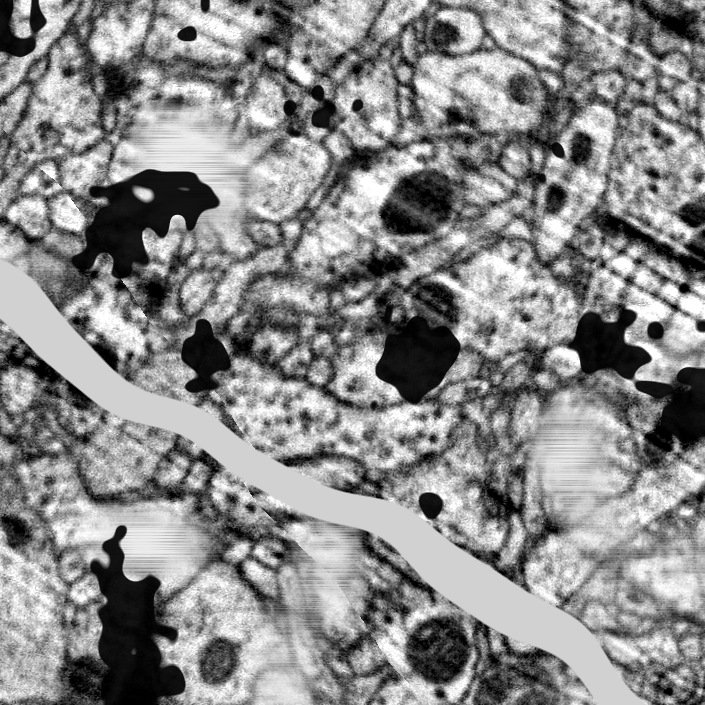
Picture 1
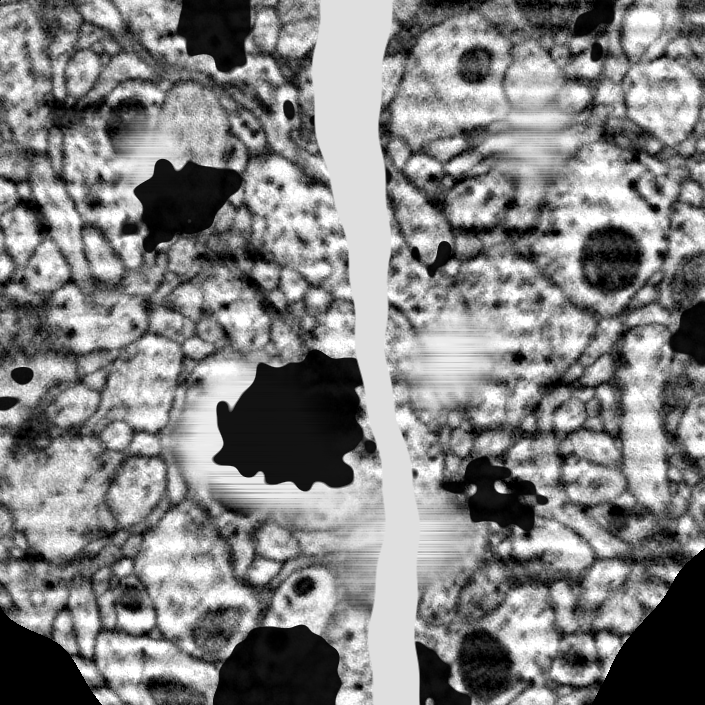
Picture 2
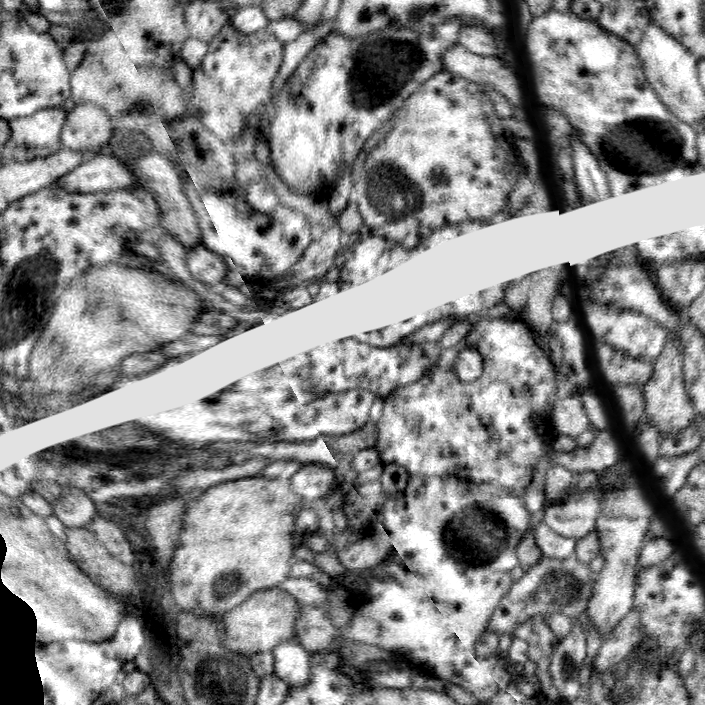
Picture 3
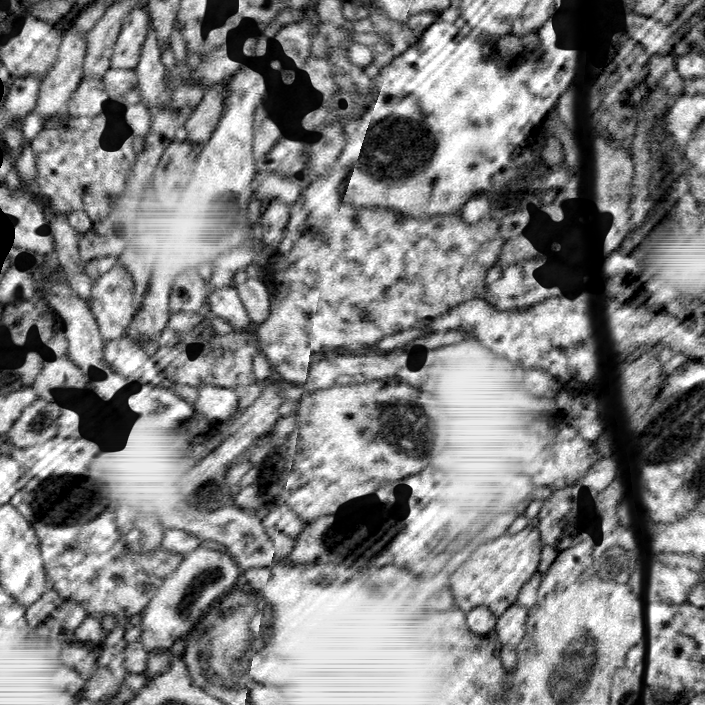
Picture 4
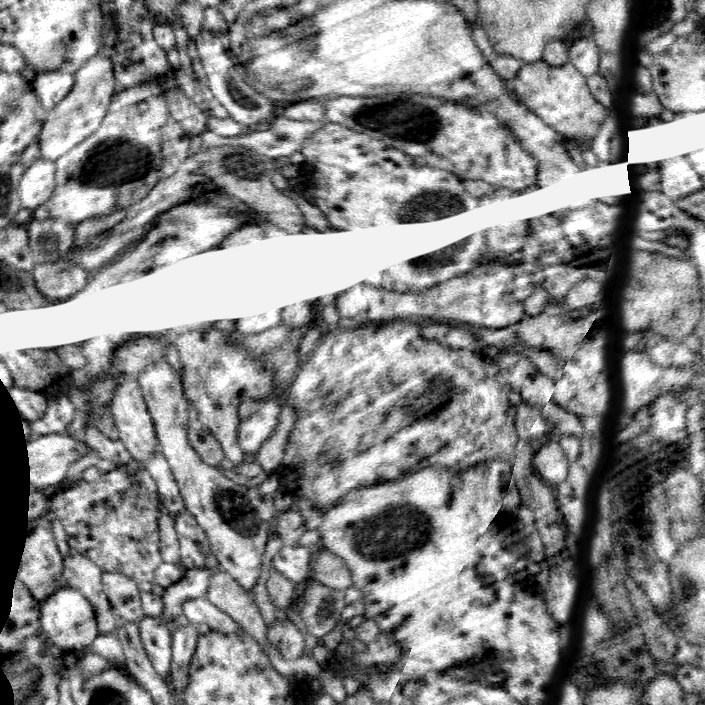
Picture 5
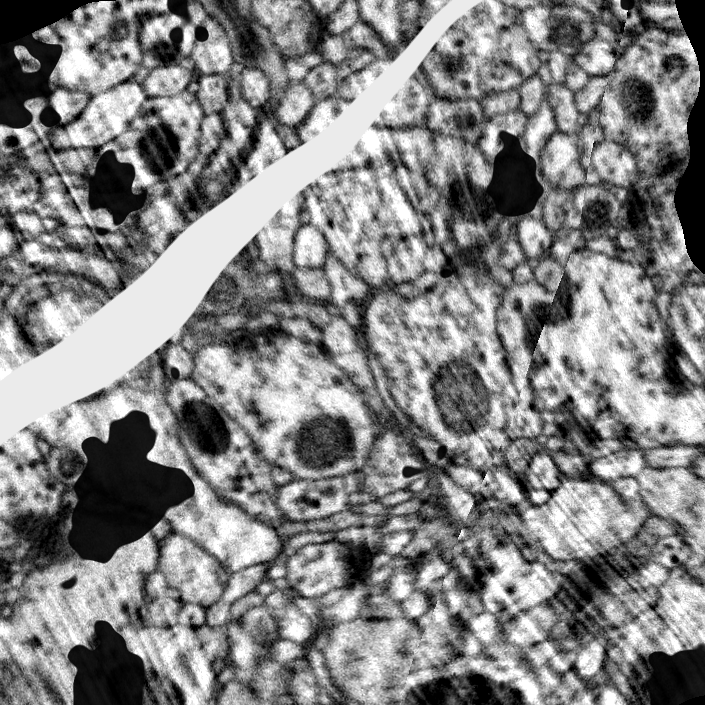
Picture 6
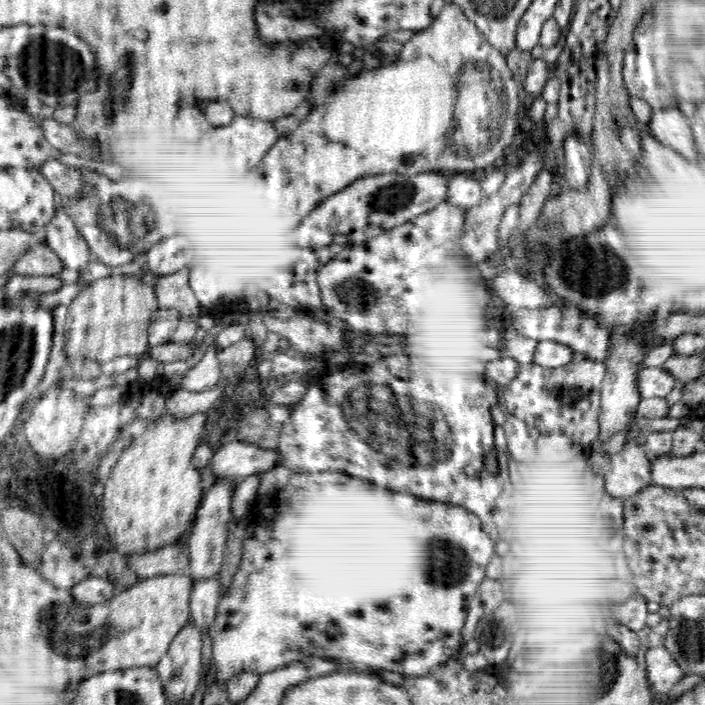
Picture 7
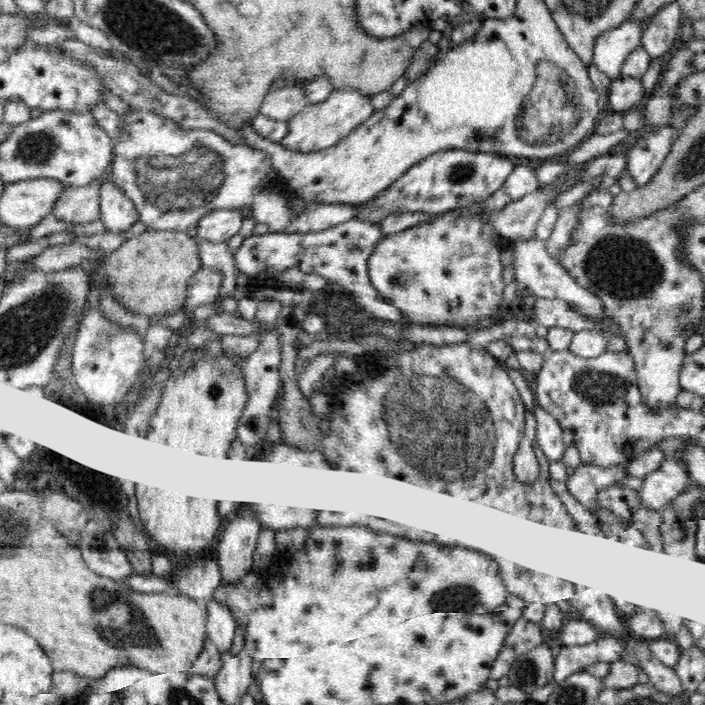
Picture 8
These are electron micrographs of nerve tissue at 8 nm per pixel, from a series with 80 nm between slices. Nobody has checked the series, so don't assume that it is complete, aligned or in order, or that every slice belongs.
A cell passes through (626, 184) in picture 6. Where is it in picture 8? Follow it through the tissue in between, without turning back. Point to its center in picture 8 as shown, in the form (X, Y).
(576, 696)

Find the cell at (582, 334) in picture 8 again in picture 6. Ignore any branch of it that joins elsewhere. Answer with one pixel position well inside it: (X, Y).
(309, 247)

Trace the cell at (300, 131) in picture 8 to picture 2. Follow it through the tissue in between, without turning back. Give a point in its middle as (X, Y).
(140, 390)

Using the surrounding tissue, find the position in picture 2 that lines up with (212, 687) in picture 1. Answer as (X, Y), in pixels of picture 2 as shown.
(497, 38)

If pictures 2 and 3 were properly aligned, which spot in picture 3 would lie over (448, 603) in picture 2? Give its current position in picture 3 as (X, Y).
(565, 156)

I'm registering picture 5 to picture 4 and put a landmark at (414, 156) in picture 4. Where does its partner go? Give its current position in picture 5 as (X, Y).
(415, 531)

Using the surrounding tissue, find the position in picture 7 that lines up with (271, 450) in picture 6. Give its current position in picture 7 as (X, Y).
(352, 258)

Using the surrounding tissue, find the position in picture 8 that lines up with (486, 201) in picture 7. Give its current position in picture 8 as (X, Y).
(541, 196)

